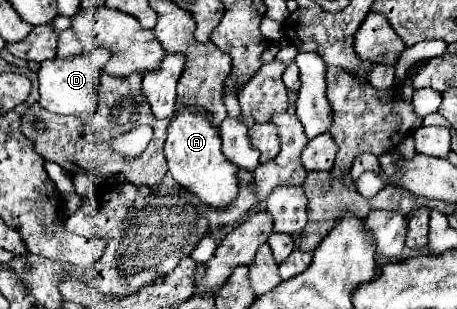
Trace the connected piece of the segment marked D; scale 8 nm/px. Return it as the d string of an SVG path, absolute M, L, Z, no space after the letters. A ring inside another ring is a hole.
M95 49L91 53L81 53L73 59L53 59L43 61L37 73L39 77L39 105L51 113L77 115L95 109L99 93L99 73L109 59L107 49Z

